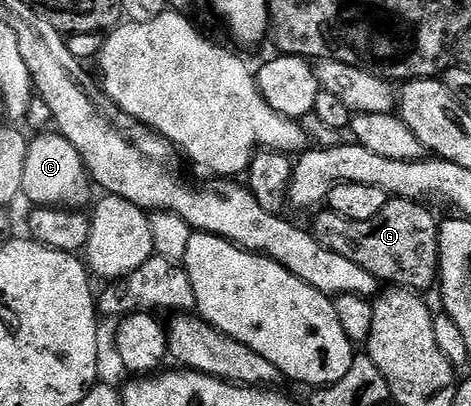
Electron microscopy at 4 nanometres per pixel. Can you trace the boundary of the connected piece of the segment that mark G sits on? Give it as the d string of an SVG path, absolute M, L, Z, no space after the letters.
M388 199L385 210L368 218L365 222L342 220L340 216L323 210L315 220L313 234L329 250L357 262L361 270L369 270L380 282L387 286L410 288L412 292L426 293L426 288L436 287L439 279L439 225L440 221L426 208L426 203L417 200Z

